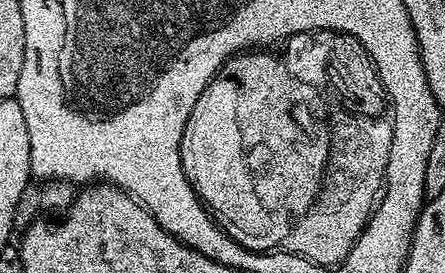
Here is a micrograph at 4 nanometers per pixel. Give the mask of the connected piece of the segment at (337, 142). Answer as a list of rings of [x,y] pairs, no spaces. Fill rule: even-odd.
[[[333,33],[333,35],[337,35],[337,37],[331,37],[331,35],[329,37],[327,35],[313,35],[317,39],[315,47],[317,47],[319,53],[313,53],[313,65],[311,65],[311,69],[305,65],[305,75],[303,77],[297,75],[293,71],[293,67],[289,67],[289,49],[287,49],[285,57],[281,55],[277,59],[269,57],[269,55],[259,55],[259,57],[245,57],[245,59],[233,61],[227,67],[227,71],[201,97],[201,101],[197,103],[197,107],[193,111],[191,123],[187,123],[185,141],[181,141],[181,165],[183,165],[183,173],[185,173],[185,183],[188,186],[187,191],[192,193],[198,208],[200,211],[203,211],[203,215],[207,216],[205,222],[211,223],[212,228],[219,231],[221,237],[226,236],[226,241],[234,243],[244,254],[257,256],[285,255],[287,253],[287,241],[299,229],[299,225],[303,225],[305,219],[313,211],[321,211],[325,207],[325,201],[329,201],[329,197],[331,197],[331,193],[335,189],[339,191],[339,189],[343,189],[345,183],[353,185],[353,183],[359,181],[359,175],[361,175],[359,173],[361,171],[359,169],[359,161],[361,161],[359,159],[359,145],[353,145],[353,141],[357,143],[359,139],[351,133],[353,123],[347,123],[347,117],[353,117],[353,121],[377,121],[377,117],[383,117],[383,121],[396,121],[395,97],[391,93],[391,88],[387,87],[387,80],[383,78],[383,71],[380,70],[379,60],[376,59],[372,46],[364,43],[363,39],[357,39],[357,37],[347,35],[347,33]],[[375,99],[377,101],[381,99],[381,107],[379,107],[381,111],[373,111],[375,117],[369,117],[367,111],[363,111],[363,109],[365,107],[373,107]]]

